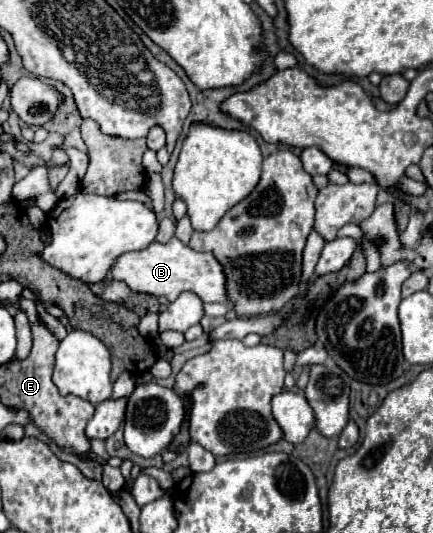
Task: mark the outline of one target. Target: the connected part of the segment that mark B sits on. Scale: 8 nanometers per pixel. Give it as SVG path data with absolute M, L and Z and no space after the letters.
M177 236L169 242L159 244L153 242L145 250L127 252L117 258L117 264L111 268L109 274L113 280L123 280L135 292L145 292L153 296L165 296L173 302L181 292L195 292L203 302L219 302L229 304L227 288L225 288L225 272L217 258L211 252L197 252L183 244Z

